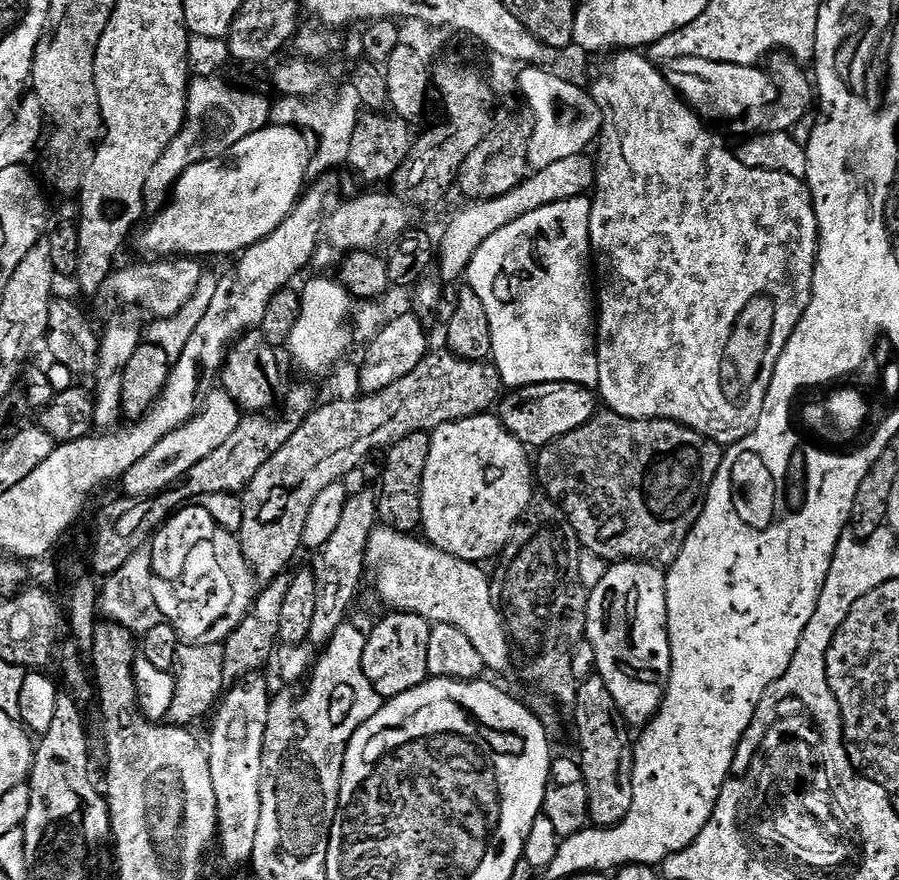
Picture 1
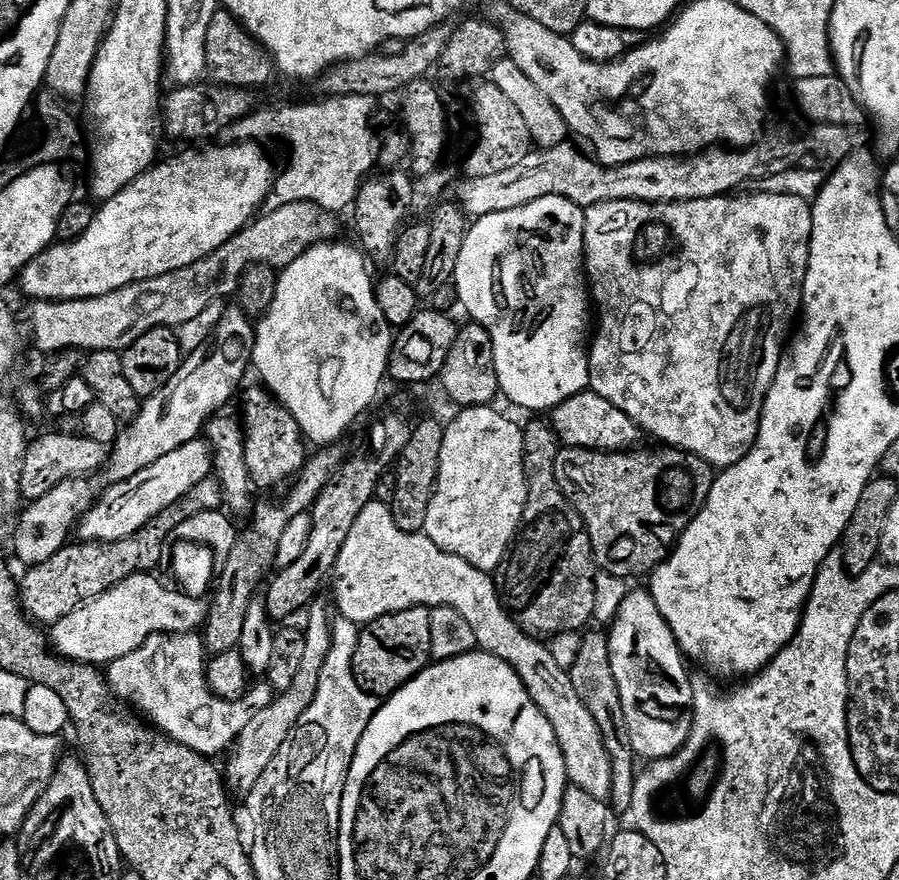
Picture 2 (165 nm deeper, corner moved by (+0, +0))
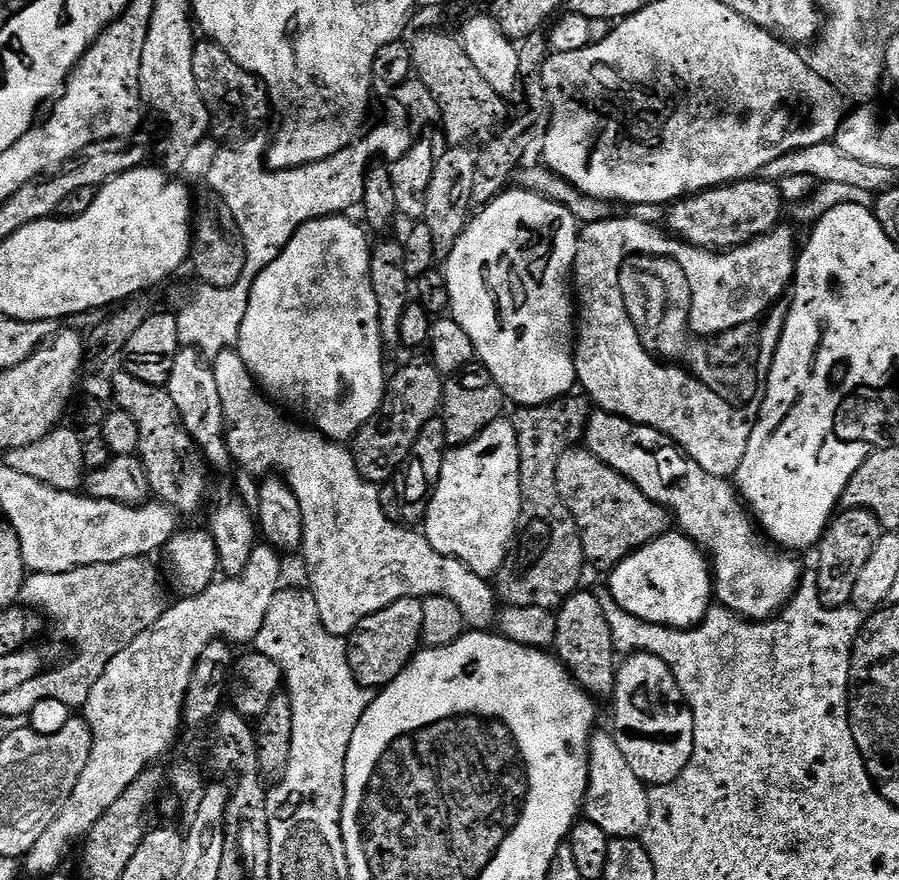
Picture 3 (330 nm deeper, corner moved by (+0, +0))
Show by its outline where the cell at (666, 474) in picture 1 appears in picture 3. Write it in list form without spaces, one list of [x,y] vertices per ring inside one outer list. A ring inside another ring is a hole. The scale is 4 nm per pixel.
[[[583,446],[568,448],[558,458],[558,470],[556,471],[556,485],[562,502],[570,510],[574,522],[580,531],[580,541],[584,551],[585,561],[592,564],[603,574],[611,573],[612,569],[619,566],[631,552],[636,552],[644,545],[663,536],[670,528],[670,513],[658,502],[646,498],[634,482],[630,482],[620,472],[615,472],[606,462],[594,458],[588,449]]]

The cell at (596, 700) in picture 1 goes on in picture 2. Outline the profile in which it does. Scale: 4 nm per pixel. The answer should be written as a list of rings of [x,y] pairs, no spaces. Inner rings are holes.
[[[585,631],[581,635],[570,675],[578,698],[582,698],[586,710],[590,710],[594,722],[598,722],[598,730],[602,730],[602,742],[606,742],[606,754],[610,754],[611,807],[615,811],[617,808],[620,814],[627,814],[630,810],[630,798],[634,798],[634,782],[638,779],[638,771],[636,772],[638,757],[630,746],[630,730],[626,726],[626,713],[622,710],[618,682],[614,682],[614,666],[610,666],[610,646],[607,635],[603,631],[592,631]]]

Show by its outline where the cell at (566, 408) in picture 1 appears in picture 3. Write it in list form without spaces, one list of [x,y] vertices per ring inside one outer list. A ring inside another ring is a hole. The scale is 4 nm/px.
[[[596,410],[589,415],[582,444],[594,458],[634,482],[646,498],[668,509],[675,527],[706,550],[719,607],[758,621],[775,616],[791,600],[802,575],[799,559],[765,543],[731,479],[706,474],[669,436],[613,412]]]

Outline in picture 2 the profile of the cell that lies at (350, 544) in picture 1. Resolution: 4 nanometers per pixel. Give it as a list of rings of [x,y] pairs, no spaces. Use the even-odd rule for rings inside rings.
[[[320,602],[313,603],[307,609],[308,628],[303,629],[306,638],[306,658],[302,658],[302,666],[294,677],[294,686],[290,690],[279,693],[276,700],[271,702],[266,710],[255,715],[252,722],[246,722],[246,730],[236,739],[230,755],[227,757],[226,780],[233,789],[236,788],[241,794],[247,794],[254,790],[258,778],[266,771],[266,766],[274,760],[278,750],[290,738],[290,734],[296,729],[296,724],[306,714],[306,710],[314,702],[318,694],[318,682],[322,678],[322,666],[326,654],[330,654],[332,642],[332,620],[326,609]],[[232,756],[232,757],[231,757]],[[236,787],[236,788],[235,788]]]

